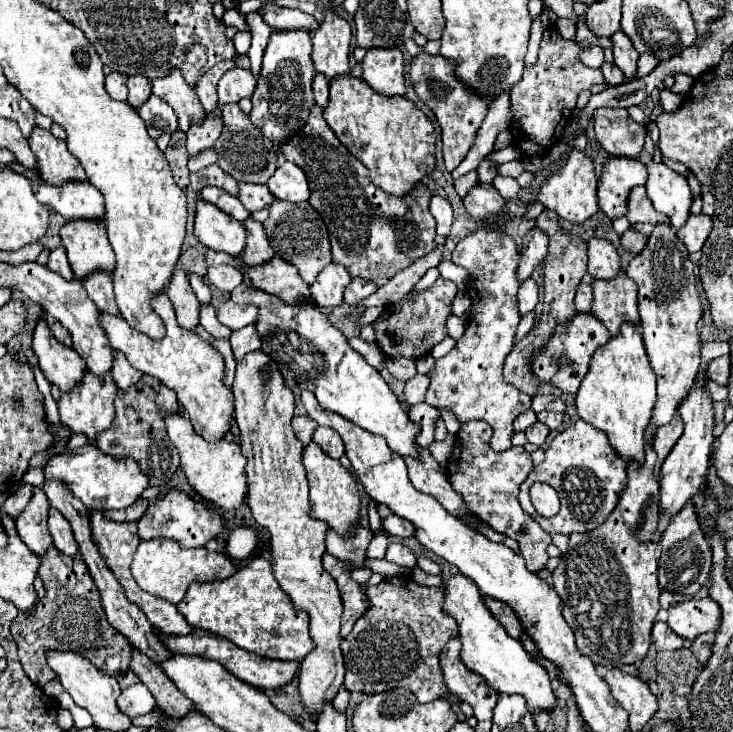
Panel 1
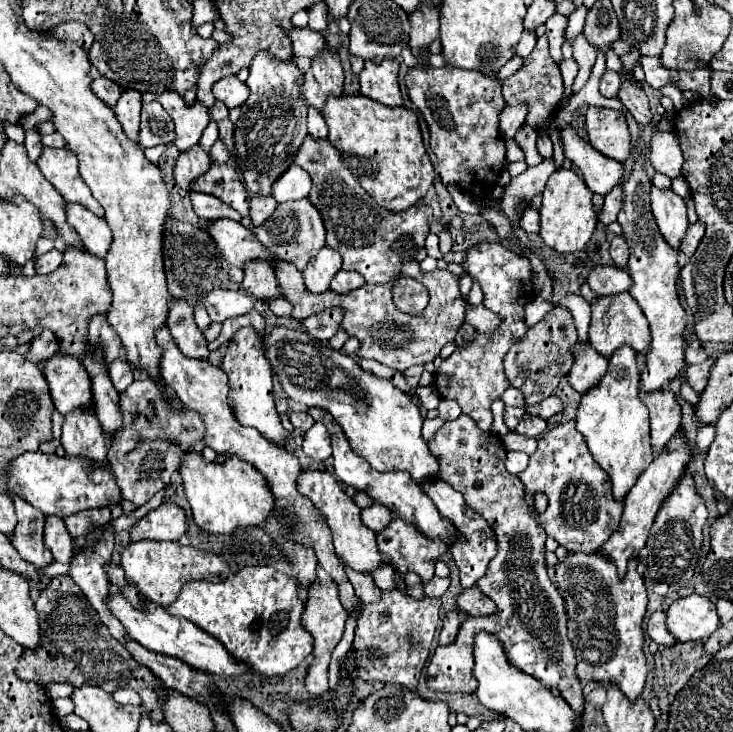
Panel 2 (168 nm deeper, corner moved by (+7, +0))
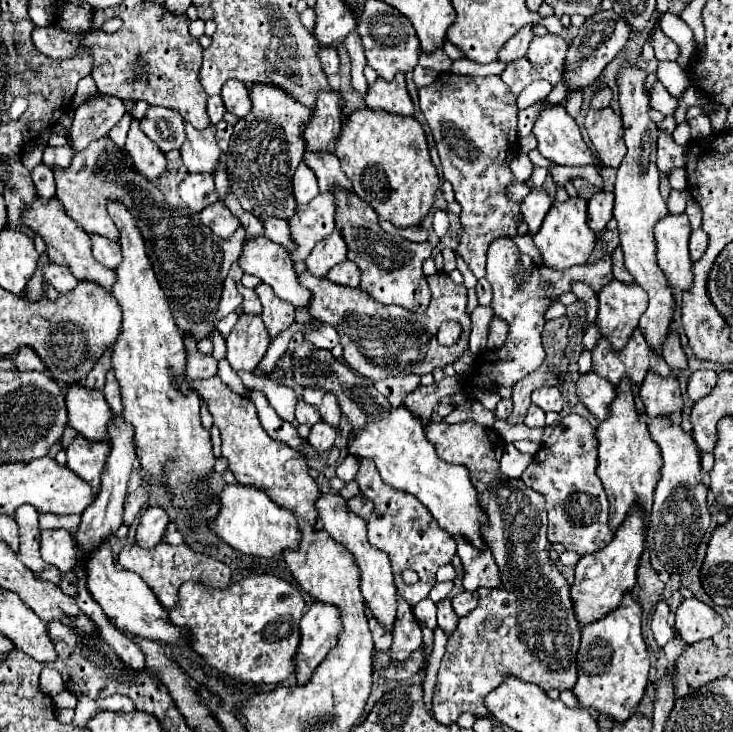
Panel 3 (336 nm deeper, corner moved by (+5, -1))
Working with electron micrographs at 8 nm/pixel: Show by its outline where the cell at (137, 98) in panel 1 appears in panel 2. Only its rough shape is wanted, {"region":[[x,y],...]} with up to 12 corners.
{"region":[[122,92],[114,108],[124,132],[138,140],[142,94]]}

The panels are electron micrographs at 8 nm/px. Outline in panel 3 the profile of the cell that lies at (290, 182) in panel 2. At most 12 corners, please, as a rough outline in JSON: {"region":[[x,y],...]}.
{"region":[[306,163],[294,173],[294,197],[310,203],[318,195],[316,177]]}

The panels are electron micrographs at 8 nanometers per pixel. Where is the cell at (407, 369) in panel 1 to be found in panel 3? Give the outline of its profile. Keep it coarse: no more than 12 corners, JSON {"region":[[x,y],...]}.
{"region":[[420,385],[406,401],[422,429],[438,405],[436,385]]}

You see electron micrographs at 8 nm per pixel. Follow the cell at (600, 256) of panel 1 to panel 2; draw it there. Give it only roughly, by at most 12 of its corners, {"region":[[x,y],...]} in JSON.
{"region":[[596,266],[586,282],[596,296],[612,296],[632,286],[626,270]]}

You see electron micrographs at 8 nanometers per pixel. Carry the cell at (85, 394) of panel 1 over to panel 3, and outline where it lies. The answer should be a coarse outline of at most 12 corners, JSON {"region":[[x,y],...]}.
{"region":[[80,435],[66,449],[68,467],[100,491],[110,445]]}

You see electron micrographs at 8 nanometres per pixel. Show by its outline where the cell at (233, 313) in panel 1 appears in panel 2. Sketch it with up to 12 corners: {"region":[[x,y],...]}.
{"region":[[214,288],[204,298],[212,322],[248,314],[246,292]]}

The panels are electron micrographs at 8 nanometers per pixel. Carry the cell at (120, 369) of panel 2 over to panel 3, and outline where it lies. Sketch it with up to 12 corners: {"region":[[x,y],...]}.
{"region":[[106,375],[104,397],[114,415],[122,415],[122,399],[116,377]]}

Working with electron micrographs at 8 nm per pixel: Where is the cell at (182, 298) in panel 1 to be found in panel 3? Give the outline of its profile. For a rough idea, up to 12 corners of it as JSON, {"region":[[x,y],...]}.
{"region":[[184,335],[188,381],[216,377],[218,361]]}

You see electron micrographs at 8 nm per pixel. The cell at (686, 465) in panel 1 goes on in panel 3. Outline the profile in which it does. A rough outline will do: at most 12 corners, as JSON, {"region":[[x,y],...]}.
{"region":[[636,507],[604,549],[576,565],[580,627],[618,609],[644,551]]}

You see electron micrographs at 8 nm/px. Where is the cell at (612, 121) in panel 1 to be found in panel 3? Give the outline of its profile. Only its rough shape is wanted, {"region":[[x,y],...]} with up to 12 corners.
{"region":[[610,107],[590,109],[586,133],[604,167],[626,155],[620,115]]}

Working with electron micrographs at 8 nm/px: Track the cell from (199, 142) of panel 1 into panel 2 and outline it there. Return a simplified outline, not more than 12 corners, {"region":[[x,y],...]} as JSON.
{"region":[[200,144],[180,152],[174,178],[182,188],[210,166]]}

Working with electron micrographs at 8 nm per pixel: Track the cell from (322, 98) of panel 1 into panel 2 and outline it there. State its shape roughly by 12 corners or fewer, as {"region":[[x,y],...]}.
{"region":[[316,108],[308,112],[308,132],[314,138],[326,138],[328,126]]}

